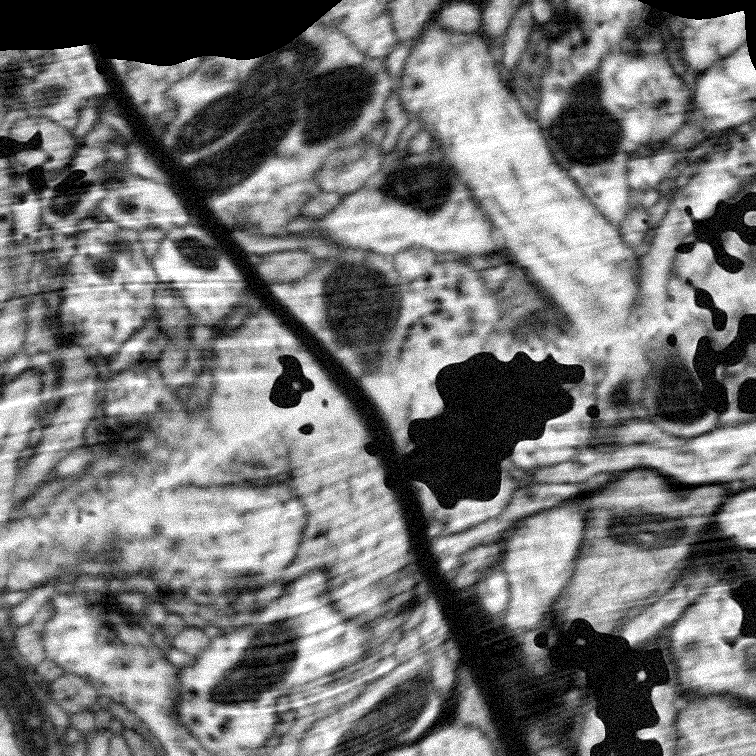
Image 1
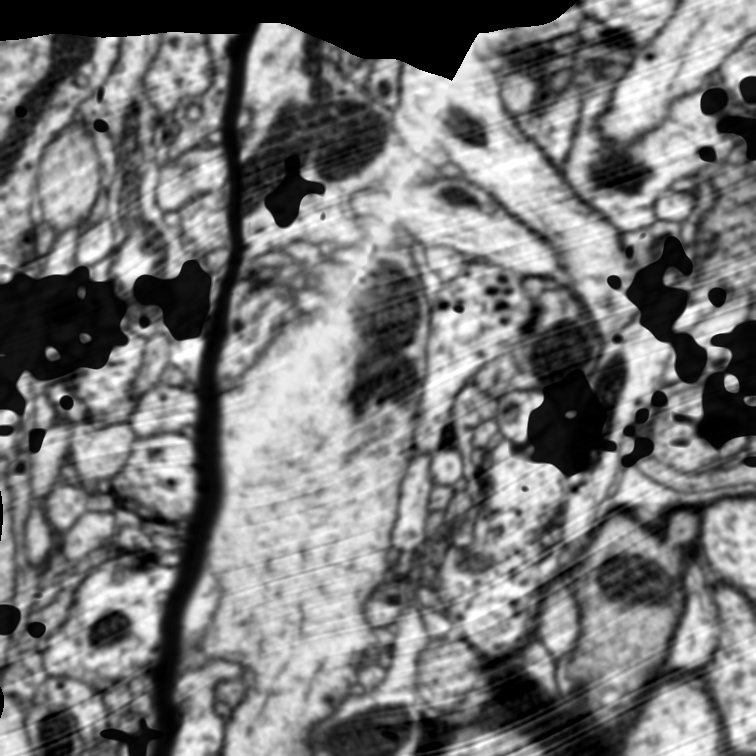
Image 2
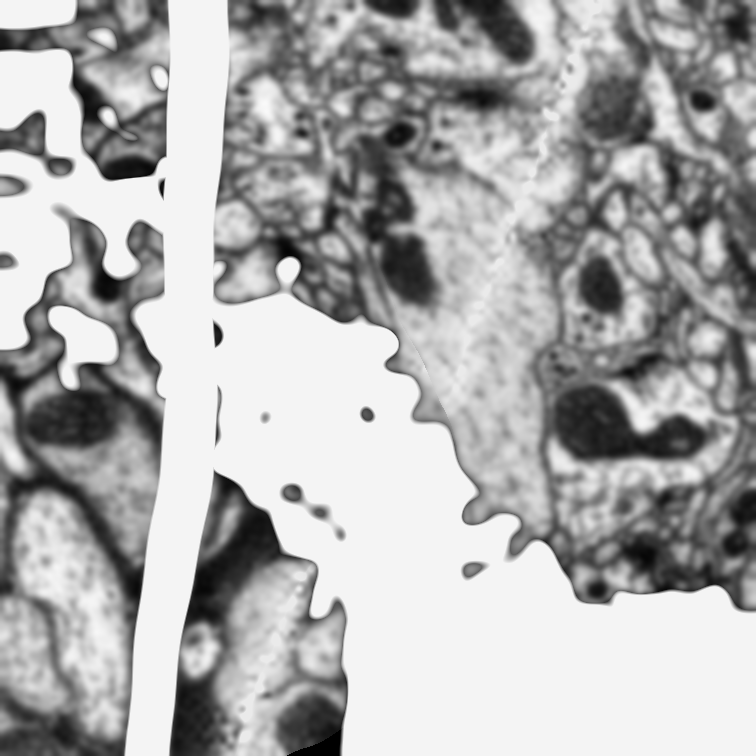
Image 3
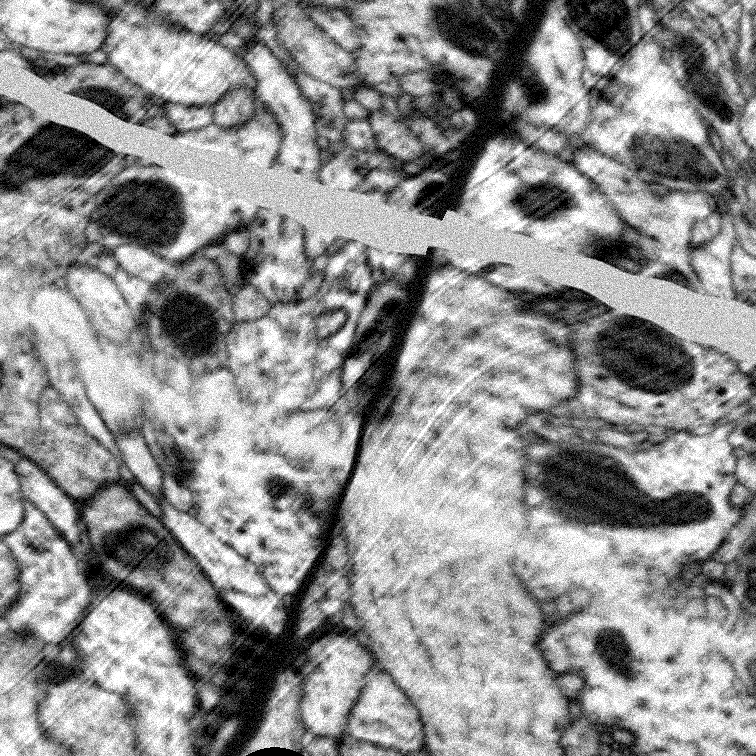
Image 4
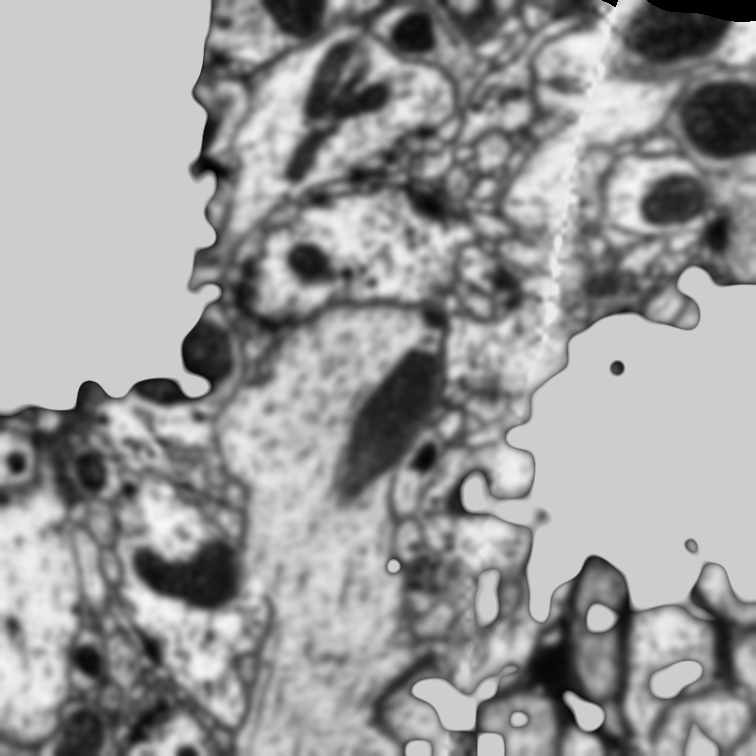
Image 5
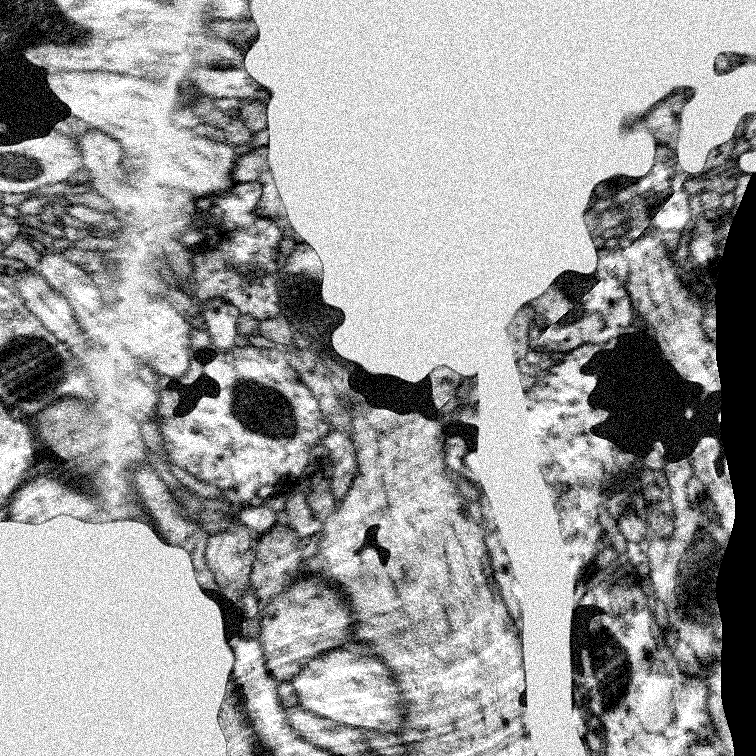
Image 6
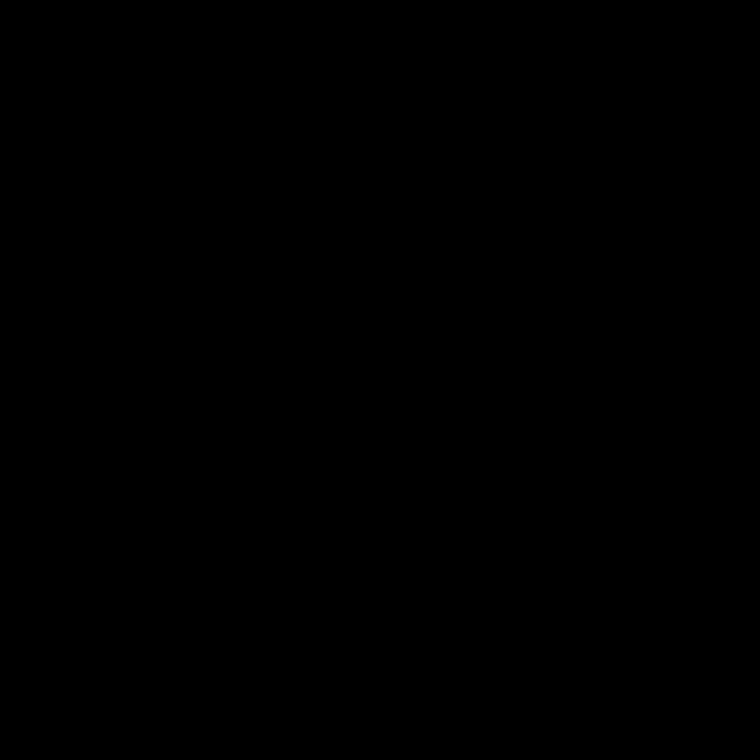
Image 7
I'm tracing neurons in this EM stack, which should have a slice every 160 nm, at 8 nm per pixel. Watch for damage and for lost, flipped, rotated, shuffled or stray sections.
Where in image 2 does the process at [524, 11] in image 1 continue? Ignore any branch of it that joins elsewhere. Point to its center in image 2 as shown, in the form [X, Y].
[518, 91]

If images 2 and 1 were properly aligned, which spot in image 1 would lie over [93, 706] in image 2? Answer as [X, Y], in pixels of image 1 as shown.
[70, 615]

